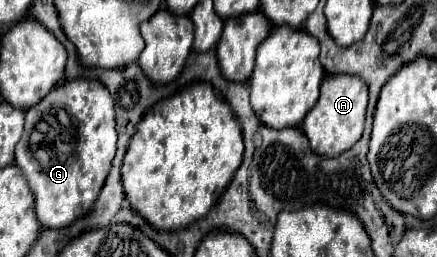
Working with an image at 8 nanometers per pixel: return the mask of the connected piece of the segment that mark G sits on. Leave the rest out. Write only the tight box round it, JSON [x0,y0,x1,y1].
[16,79,116,229]

